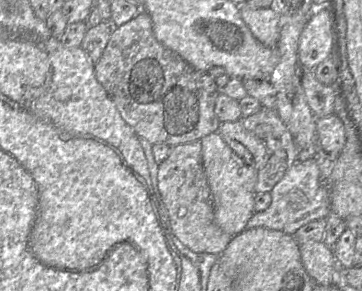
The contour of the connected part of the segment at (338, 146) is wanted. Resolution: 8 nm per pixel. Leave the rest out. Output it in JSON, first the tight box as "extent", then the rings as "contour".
{"extent":[316,113,346,159],"contour":[[[333,113],[316,119],[318,146],[321,153],[336,159],[346,143],[346,131],[343,122]]]}

